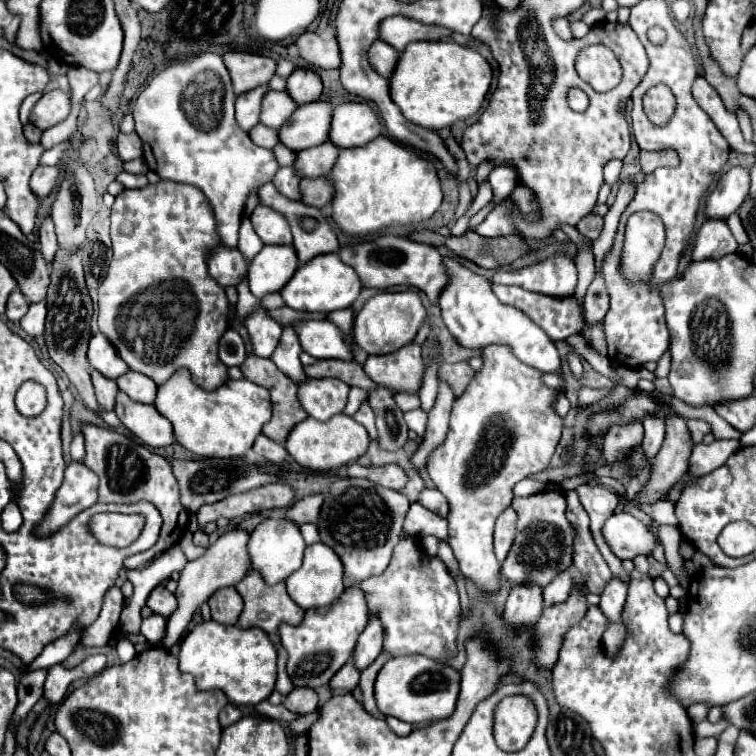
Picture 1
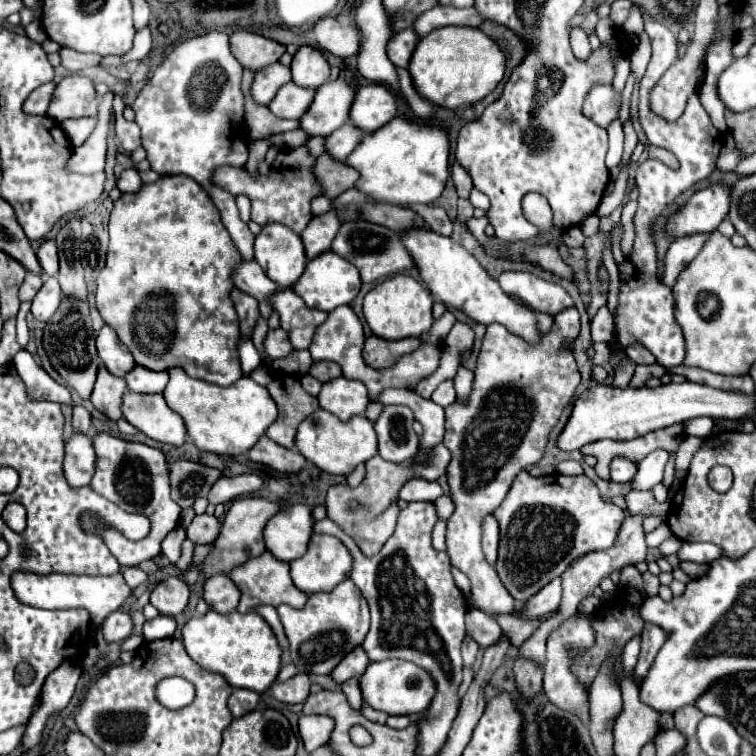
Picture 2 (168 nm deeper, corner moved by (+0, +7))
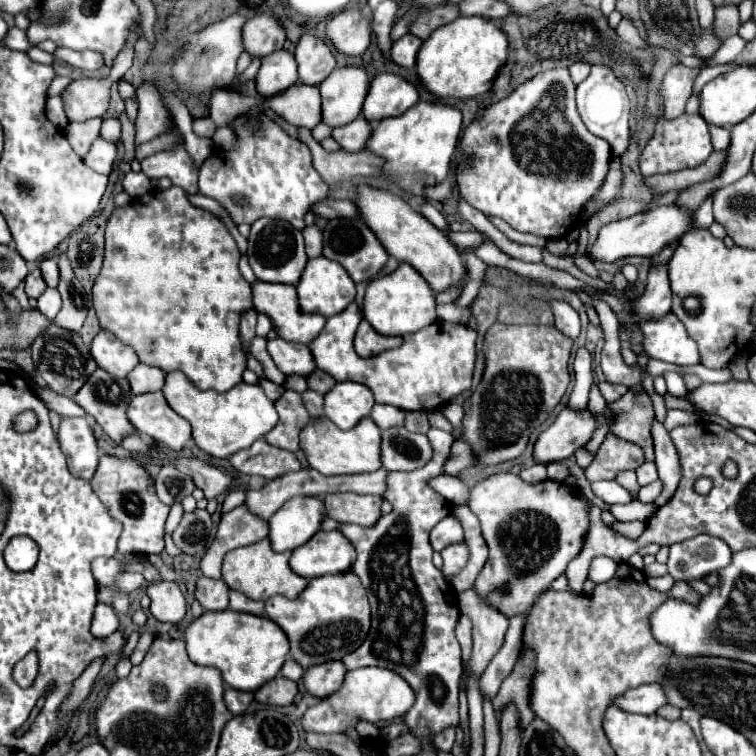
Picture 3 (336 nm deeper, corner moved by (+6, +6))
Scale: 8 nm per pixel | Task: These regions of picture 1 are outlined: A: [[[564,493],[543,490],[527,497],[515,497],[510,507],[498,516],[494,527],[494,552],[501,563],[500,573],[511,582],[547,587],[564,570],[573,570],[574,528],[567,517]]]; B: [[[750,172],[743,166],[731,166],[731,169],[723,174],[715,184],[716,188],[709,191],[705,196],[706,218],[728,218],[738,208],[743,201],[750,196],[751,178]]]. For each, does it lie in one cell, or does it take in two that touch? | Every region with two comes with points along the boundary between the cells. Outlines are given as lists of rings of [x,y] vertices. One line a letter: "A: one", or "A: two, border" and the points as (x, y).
A: two, border (510, 507), (517, 518), (517, 528), (514, 541), (501, 563)
B: one

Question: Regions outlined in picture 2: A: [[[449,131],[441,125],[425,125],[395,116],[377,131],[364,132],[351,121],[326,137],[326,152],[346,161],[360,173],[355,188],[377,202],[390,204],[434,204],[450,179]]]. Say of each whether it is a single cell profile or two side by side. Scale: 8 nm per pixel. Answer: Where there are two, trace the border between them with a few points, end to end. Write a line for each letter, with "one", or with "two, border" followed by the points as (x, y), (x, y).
A: two, border (364, 132), (355, 148), (346, 157), (346, 160)

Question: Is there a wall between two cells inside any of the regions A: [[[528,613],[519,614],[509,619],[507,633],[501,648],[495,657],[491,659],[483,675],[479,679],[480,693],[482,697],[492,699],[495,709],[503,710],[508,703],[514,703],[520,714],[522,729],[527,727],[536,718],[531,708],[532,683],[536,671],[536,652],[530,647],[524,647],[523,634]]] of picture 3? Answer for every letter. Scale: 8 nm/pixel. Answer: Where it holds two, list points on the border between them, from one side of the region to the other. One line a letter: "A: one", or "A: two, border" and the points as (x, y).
A: two, border (524, 647), (510, 672), (502, 680), (497, 692), (491, 698)

